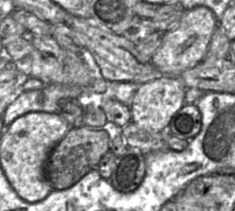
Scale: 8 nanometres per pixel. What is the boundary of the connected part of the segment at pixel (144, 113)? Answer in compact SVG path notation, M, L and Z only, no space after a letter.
M164 75L139 85L131 104L131 121L148 132L167 130L172 117L185 105L187 87L178 75Z

